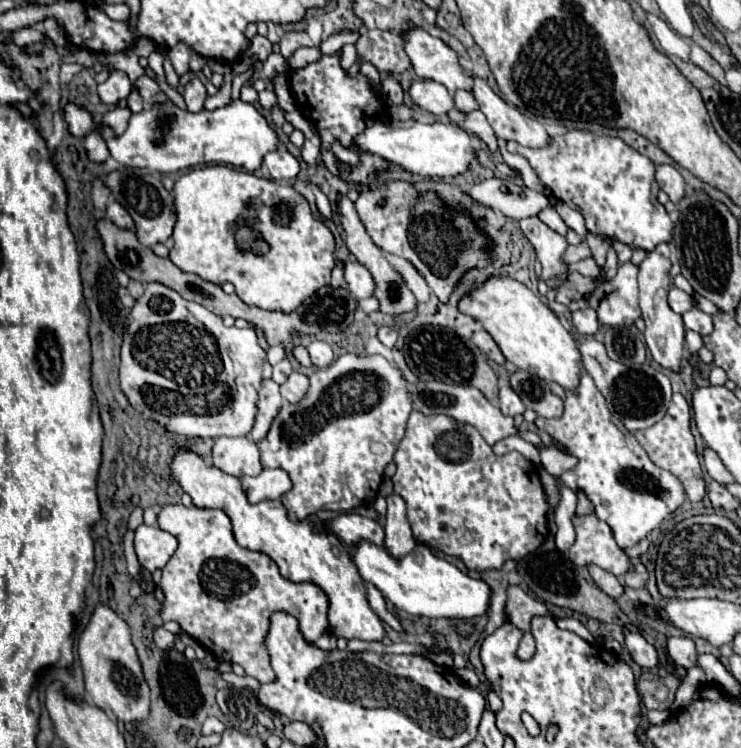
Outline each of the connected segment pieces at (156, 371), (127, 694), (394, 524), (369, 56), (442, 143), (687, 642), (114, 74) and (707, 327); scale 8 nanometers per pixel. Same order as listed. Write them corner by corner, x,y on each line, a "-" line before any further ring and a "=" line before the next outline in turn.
147,283
145,293
137,299
127,319
127,331
121,347
121,391
145,417
159,421
169,431
187,437
221,437
247,435
257,413
257,391
263,381
261,367
265,351
257,343
253,327
225,327
223,319
207,311
203,305
183,299
177,291
163,283
=
97,603
87,627
79,637
77,651
83,669
85,691
89,693
93,703
105,711
111,711
125,723
143,721
149,713
149,689
143,679
141,665
125,621
117,617
109,607
=
395,493
391,495
391,503
387,503
385,519
385,549
395,559
403,559
415,547
415,539
407,521
405,501
=
363,31
361,39
357,41
357,53
363,57
363,61
373,63
381,73
385,71
391,75
399,75
411,67
411,61
403,51
403,39
391,31
=
409,119
387,125
373,125
371,129
365,129
355,141
363,151
379,153
393,165
421,177
449,179
461,175
471,167
477,157
477,151
471,145
471,135
455,123
421,123
417,119
=
669,637
667,649
677,665
683,665
685,669
697,665
697,649
689,637
=
111,71
109,79
99,85
99,97
103,103
115,105
115,103
127,99
127,95
131,93
131,87
133,87
133,83
129,81
125,71
=
693,307
691,311
683,313
683,321
685,321
685,327
687,329
693,329
697,331
699,335
707,335
713,331
713,323
711,323
711,315
703,313
701,309

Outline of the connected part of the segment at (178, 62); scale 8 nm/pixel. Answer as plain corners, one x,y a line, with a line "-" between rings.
177,43
175,47
171,47
169,49
169,59
171,59
171,63
173,63
173,67
175,67
175,71
177,71
177,75
183,75
183,73
187,73
189,71
189,57
191,57
191,49
187,47
187,45
183,45
183,43

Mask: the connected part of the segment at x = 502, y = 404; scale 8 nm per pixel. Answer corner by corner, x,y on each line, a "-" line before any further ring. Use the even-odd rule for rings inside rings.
505,385
505,387
501,387
501,391
499,391
499,409
503,411
503,415
515,417
515,415
519,415
519,413
525,411
525,405
523,405
523,401
519,399
519,395
517,395
509,385

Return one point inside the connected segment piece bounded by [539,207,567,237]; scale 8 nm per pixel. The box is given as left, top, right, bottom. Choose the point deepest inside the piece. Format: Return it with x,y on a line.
550,216

